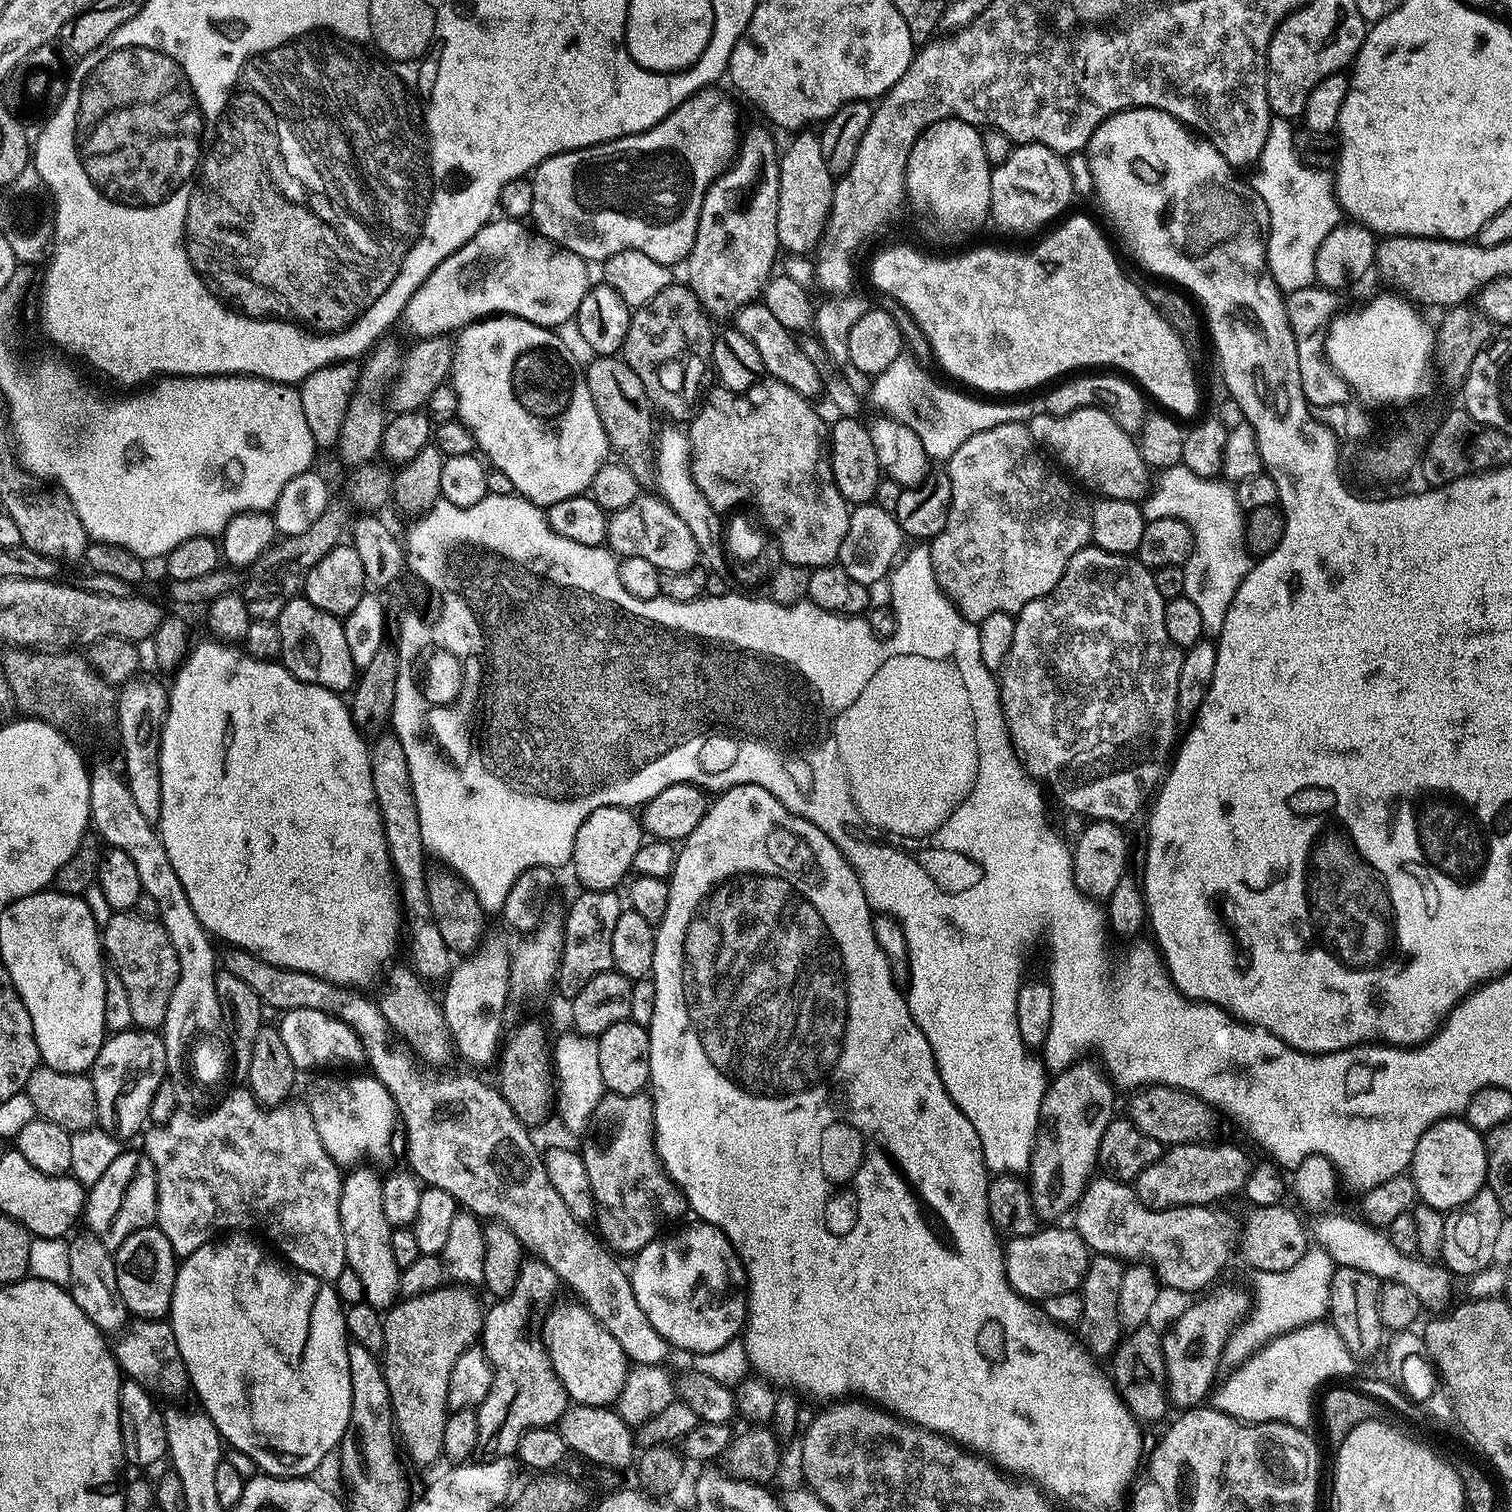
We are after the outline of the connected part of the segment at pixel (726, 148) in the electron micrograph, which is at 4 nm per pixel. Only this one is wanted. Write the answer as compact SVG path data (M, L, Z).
M716 90L697 92L689 100L682 102L682 106L675 108L669 116L662 118L662 122L658 122L650 130L639 132L633 136L623 136L605 144L595 144L589 148L579 148L573 152L560 152L558 155L551 156L542 161L530 176L532 185L534 186L534 206L532 207L530 217L531 223L536 223L534 228L537 233L551 240L553 244L572 251L576 255L580 255L584 261L606 261L614 254L618 254L618 250L642 250L642 254L647 254L650 258L654 258L654 262L662 262L663 264L673 266L680 261L687 261L688 255L692 253L694 238L698 230L698 218L700 217L702 202L708 192L708 187L716 181L717 176L721 172L725 171L726 160L724 164L724 156L732 158L737 155L737 152L738 132L736 136L735 108L728 102L726 97L719 96Z

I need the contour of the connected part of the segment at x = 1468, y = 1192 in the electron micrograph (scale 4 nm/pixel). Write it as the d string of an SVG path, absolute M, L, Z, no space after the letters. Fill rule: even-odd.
M1445 1118L1430 1125L1426 1134L1418 1138L1418 1146L1414 1146L1410 1175L1417 1197L1442 1213L1460 1208L1474 1198L1488 1178L1488 1152L1483 1146L1484 1136L1463 1118Z

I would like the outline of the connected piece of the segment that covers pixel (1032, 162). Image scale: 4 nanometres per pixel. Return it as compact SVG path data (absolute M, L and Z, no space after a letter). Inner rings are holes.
M1021 144L1013 147L1012 153L995 165L990 178L990 194L992 195L991 219L996 220L1000 228L1008 232L1036 232L1043 224L1051 225L1055 216L1063 217L1069 211L1068 203L1074 200L1070 164L1061 153L1050 150L1041 144Z

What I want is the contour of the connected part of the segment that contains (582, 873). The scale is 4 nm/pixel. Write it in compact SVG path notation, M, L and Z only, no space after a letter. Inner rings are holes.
M602 806L591 812L586 822L578 826L570 861L570 868L576 871L576 876L580 879L579 887L590 892L610 892L619 889L619 884L621 883L621 887L632 872L634 854L638 854L645 839L646 833L635 811Z

